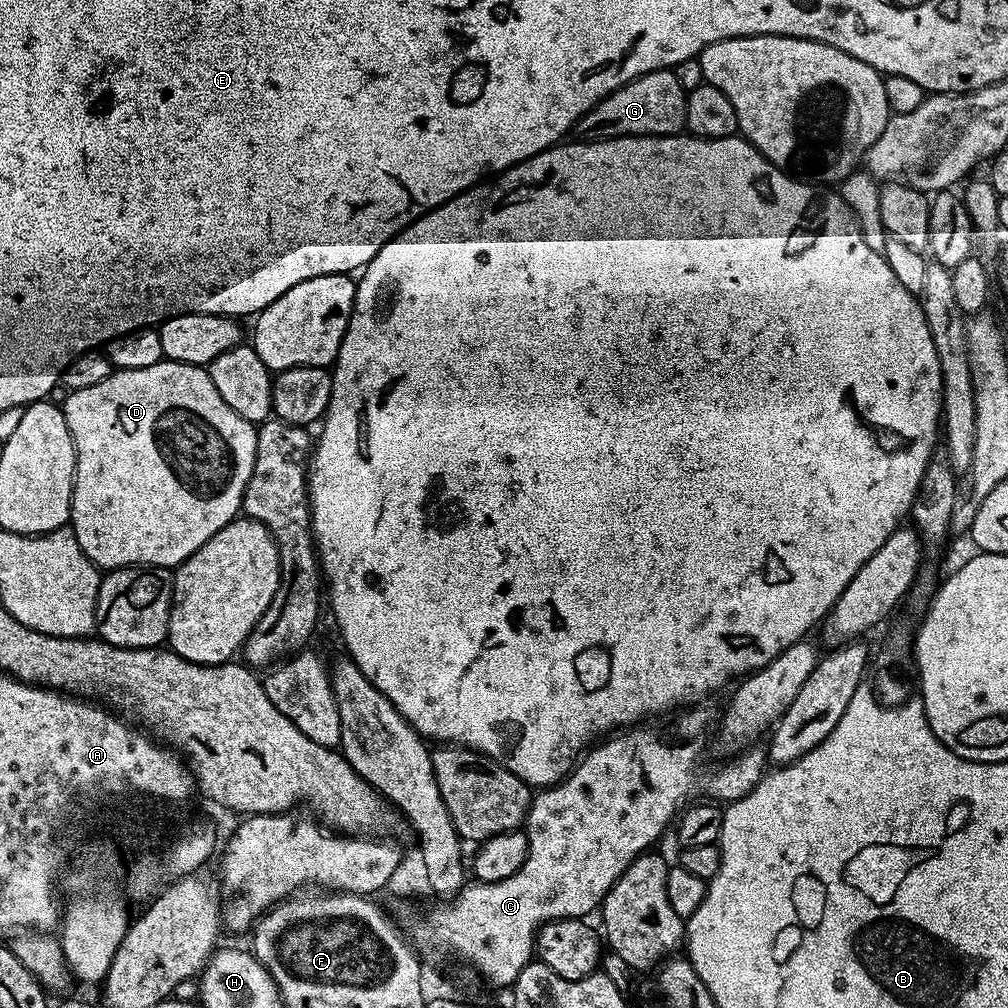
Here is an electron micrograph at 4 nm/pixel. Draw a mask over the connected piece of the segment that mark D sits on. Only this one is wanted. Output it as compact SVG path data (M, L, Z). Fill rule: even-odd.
M162 359L154 366L145 366L143 370L113 370L110 378L97 382L94 386L86 386L86 390L74 390L62 406L66 426L72 435L76 447L76 481L72 491L72 518L70 527L78 538L78 546L88 555L93 564L101 570L127 568L129 566L155 566L157 568L175 569L194 550L198 550L222 526L241 515L244 502L244 491L250 482L250 474L256 461L256 430L242 414L234 414L230 406L226 406L222 394L210 382L207 367L198 364L183 364L173 360Z

